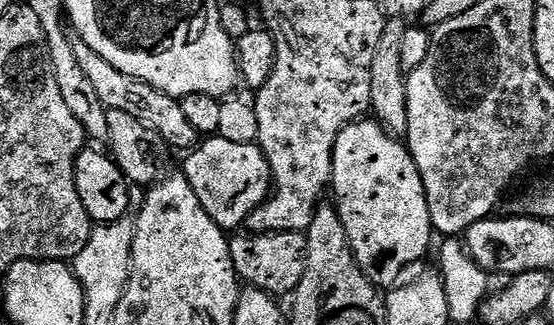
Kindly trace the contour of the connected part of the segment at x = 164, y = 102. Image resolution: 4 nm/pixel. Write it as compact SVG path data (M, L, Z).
M74 35L72 41L75 58L79 58L80 68L87 74L91 87L95 90L95 94L99 94L99 102L103 102L106 110L123 110L123 114L131 114L135 122L143 122L143 126L155 130L155 134L159 134L161 141L170 149L192 150L197 147L199 143L197 131L195 126L191 126L191 122L187 122L178 97L155 90L155 86L139 78L131 78L131 74L123 74L123 70L115 70L115 66L111 66L107 58L95 54L95 50L91 50L91 46L87 46L87 42L83 42L81 36Z

